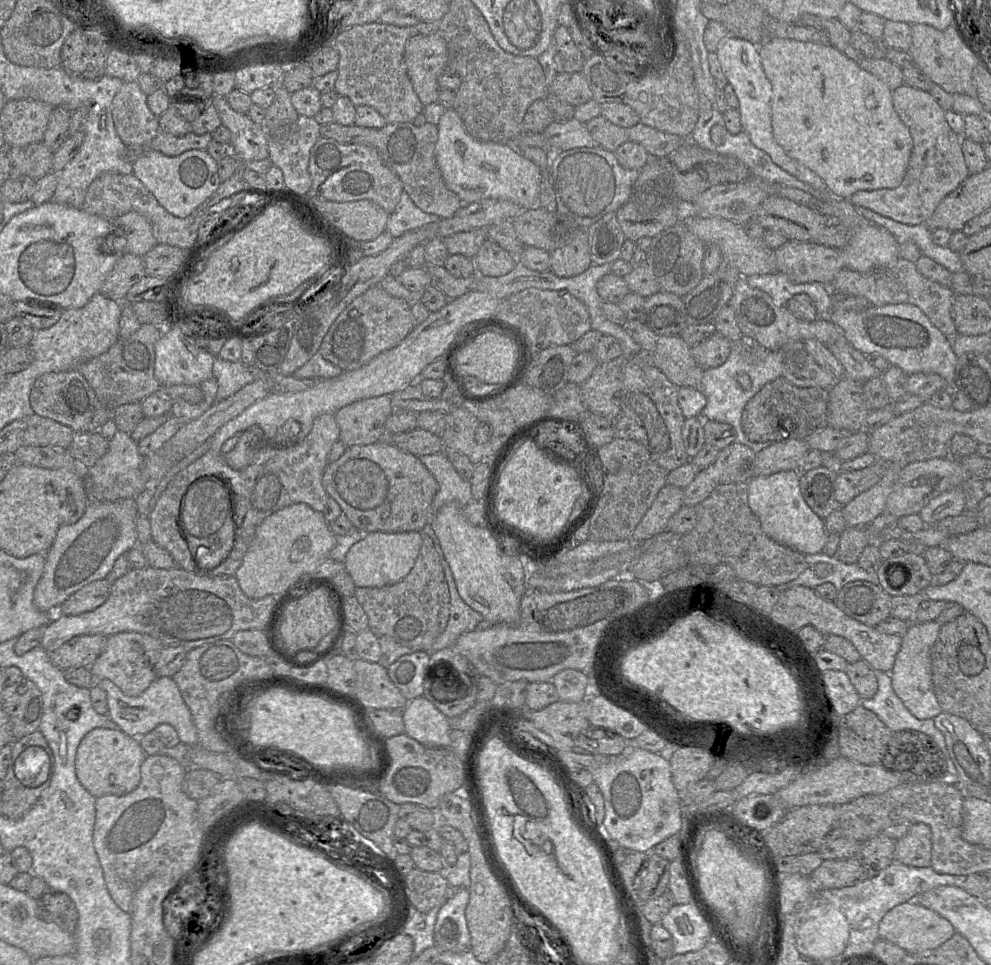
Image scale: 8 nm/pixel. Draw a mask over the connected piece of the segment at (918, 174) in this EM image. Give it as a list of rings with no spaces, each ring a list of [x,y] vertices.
[[[903,83],[892,91],[892,102],[913,140],[903,181],[894,189],[857,191],[849,201],[902,224],[918,225],[926,223],[943,198],[955,191],[970,173],[961,148],[961,136],[951,129],[945,111],[929,92]]]

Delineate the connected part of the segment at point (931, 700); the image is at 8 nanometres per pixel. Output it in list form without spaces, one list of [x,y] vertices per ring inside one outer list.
[[[937,621],[911,623],[902,636],[901,647],[890,672],[894,692],[919,720],[934,719],[942,712],[934,694],[931,675],[931,650],[941,626]]]

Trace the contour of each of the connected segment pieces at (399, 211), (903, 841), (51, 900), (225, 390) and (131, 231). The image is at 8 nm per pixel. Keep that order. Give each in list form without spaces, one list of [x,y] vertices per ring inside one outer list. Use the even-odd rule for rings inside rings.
[[[403,191],[394,211],[389,214],[386,224],[393,238],[398,238],[408,231],[425,227],[441,218],[434,214],[428,214],[420,210],[409,195]]]
[[[924,823],[912,824],[907,834],[896,841],[894,861],[914,867],[929,867],[931,858],[930,827]]]
[[[48,887],[38,900],[38,905],[46,919],[54,922],[69,934],[75,934],[78,912],[74,902],[67,894]]]
[[[216,357],[212,367],[212,374],[218,384],[215,400],[230,397],[253,382],[257,379],[257,369],[254,366],[246,366],[241,361],[230,362]]]
[[[130,211],[113,220],[112,234],[123,235],[126,239],[125,252],[133,253],[138,256],[144,256],[156,244],[156,238],[153,235],[150,222],[142,214]]]

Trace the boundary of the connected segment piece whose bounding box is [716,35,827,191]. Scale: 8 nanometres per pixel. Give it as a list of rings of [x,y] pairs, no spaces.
[[[728,35],[718,43],[716,54],[722,71],[735,91],[739,101],[739,113],[743,131],[747,133],[752,144],[766,152],[773,162],[800,181],[807,183],[819,191],[827,191],[825,182],[812,170],[803,166],[786,154],[775,141],[771,124],[772,86],[766,77],[758,45],[747,40]]]

